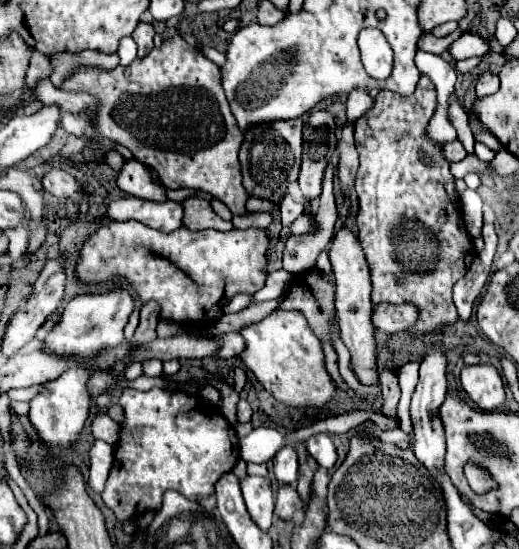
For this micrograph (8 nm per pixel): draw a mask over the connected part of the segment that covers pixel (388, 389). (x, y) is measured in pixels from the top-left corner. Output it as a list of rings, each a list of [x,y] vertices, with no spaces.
[[[386,367],[380,375],[380,387],[382,387],[382,413],[392,417],[396,415],[396,405],[400,399],[400,385],[398,385],[398,377],[394,373],[392,367]]]

